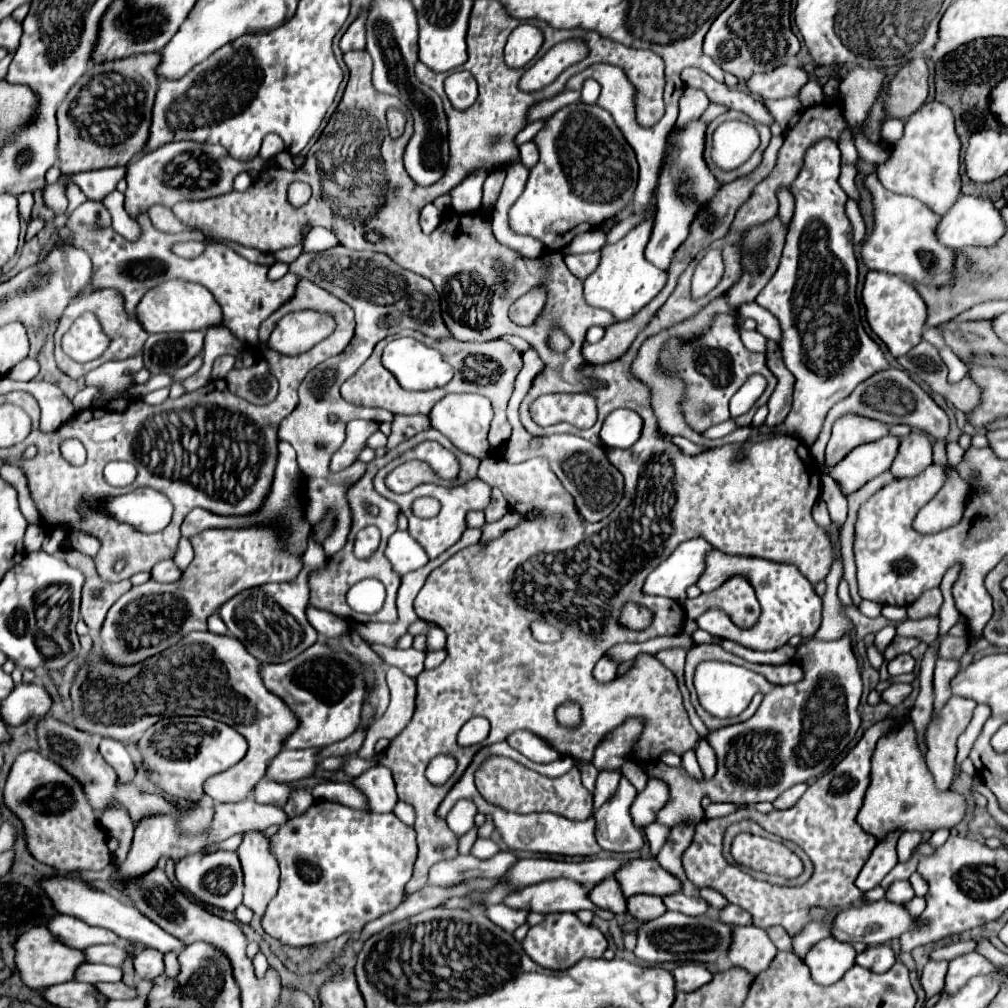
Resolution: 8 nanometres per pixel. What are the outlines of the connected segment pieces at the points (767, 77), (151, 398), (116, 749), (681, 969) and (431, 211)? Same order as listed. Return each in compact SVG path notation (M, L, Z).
M783 64L773 72L751 76L751 80L747 82L747 88L759 94L761 98L777 100L777 98L797 96L799 90L807 84L807 80L809 80L809 74L803 68L795 64Z
M169 386L167 388L159 388L159 390L155 390L155 392L149 392L147 396L143 396L141 400L145 402L145 404L161 404L161 402L165 402L167 398L169 398Z
M103 738L99 752L107 760L107 764L115 768L119 784L127 784L137 776L137 766L133 762L133 756L127 752L127 748L121 742Z
M683 964L683 966L677 966L673 970L673 978L675 978L675 988L677 990L693 992L699 986L707 984L713 978L713 974L701 964Z
M427 204L423 210L421 210L421 218L419 218L419 224L421 224L421 230L425 234L431 234L443 220L443 214L441 210L435 208L435 204Z

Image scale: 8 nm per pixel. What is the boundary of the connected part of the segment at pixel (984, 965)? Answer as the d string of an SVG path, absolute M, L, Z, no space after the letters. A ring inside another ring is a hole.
M969 952L969 954L957 956L955 960L949 962L949 970L945 976L945 992L955 994L955 992L959 992L959 988L963 988L967 984L969 978L979 976L979 974L989 974L989 972L991 974L999 972L999 968L993 966L979 952Z

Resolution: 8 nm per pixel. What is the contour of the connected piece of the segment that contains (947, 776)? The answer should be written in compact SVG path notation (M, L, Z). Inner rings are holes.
M951 696L947 700L947 704L941 708L941 712L937 716L931 716L931 722L925 730L925 746L927 746L927 766L935 776L935 784L939 790L947 790L951 786L951 780L955 776L955 756L957 756L957 738L959 734L967 728L973 710L975 710L977 702L967 700L967 698L959 698L959 696Z

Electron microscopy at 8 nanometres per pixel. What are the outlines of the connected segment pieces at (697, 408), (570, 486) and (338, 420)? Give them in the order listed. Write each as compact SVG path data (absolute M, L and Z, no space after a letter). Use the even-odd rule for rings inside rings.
M717 316L713 328L705 332L695 342L679 342L671 338L667 348L661 354L663 366L673 368L677 376L681 376L689 384L687 402L683 404L685 416L689 424L697 432L705 432L713 424L721 424L731 418L729 414L729 400L731 396L747 382L754 374L761 374L767 379L767 388L749 412L737 417L739 427L749 426L757 409L765 405L775 390L776 378L767 367L767 358L764 353L751 352L743 346L739 338L739 328L733 316Z
M504 335L499 338L509 342L516 350L519 350L523 359L523 367L515 380L515 392L509 400L509 408L507 408L507 418L513 426L513 434L511 438L507 440L505 444L505 460L509 462L525 462L529 458L535 458L535 456L545 456L551 464L551 470L559 476L559 480L563 482L563 486L567 488L567 492L573 496L575 500L575 506L577 510L581 512L581 516L587 520L587 522L599 522L603 518L607 518L615 506L619 504L619 494L623 496L623 476L621 472L607 460L607 454L601 446L597 444L591 444L579 436L573 436L573 434L557 434L557 436L545 436L545 438L535 438L531 436L523 424L521 424L521 418L519 418L519 404L523 402L525 394L529 392L531 388L531 382L535 378L537 372L541 372L543 368L543 360L537 356L535 348L529 348L530 345L523 339L517 336ZM603 462L605 462L605 470L603 470Z
M337 246L323 254L301 252L301 256L295 262L291 262L289 270L315 282L317 286L325 288L333 296L341 298L345 304L349 304L355 310L355 320L357 320L355 338L349 344L349 348L325 360L303 378L299 386L299 406L279 426L279 440L289 442L297 452L297 462L305 476L305 486L307 486L305 514L309 524L313 524L325 514L325 510L341 504L341 500L347 504L347 488L355 484L355 480L351 480L347 474L363 474L367 470L367 462L355 462L353 466L341 470L341 474L329 470L331 456L345 442L347 422L353 418L377 420L379 424L393 422L393 414L387 410L361 408L345 402L339 394L339 386L359 370L359 366L371 356L379 340L399 334L399 330L413 328L413 330L421 330L431 338L443 338L443 336L449 336L449 332L443 324L439 294L431 284L431 280L399 268L399 264L395 264L385 254L353 252Z

